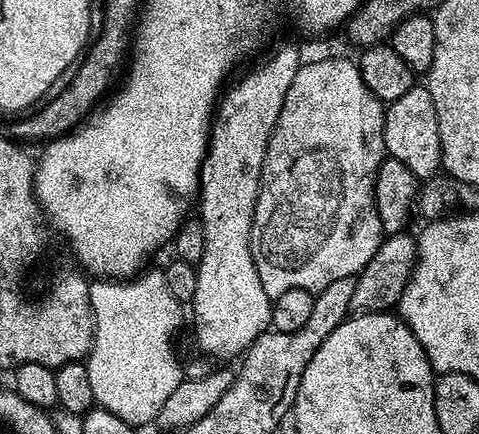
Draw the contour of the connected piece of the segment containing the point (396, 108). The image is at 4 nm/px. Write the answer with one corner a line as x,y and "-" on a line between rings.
415,87
407,91
407,95
399,95
397,101
388,102
385,110
385,147
388,156
399,159
399,163
403,163
403,167
419,179
438,176
442,168
439,119
428,88

